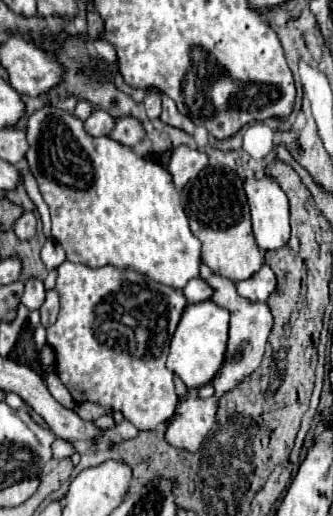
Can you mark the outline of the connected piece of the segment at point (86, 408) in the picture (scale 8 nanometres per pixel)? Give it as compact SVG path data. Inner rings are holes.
M83 402L81 406L79 406L79 416L83 418L83 420L95 420L95 418L99 418L99 416L103 416L103 414L111 415L113 410L103 408L103 406L99 406L99 404L93 404L93 402Z

